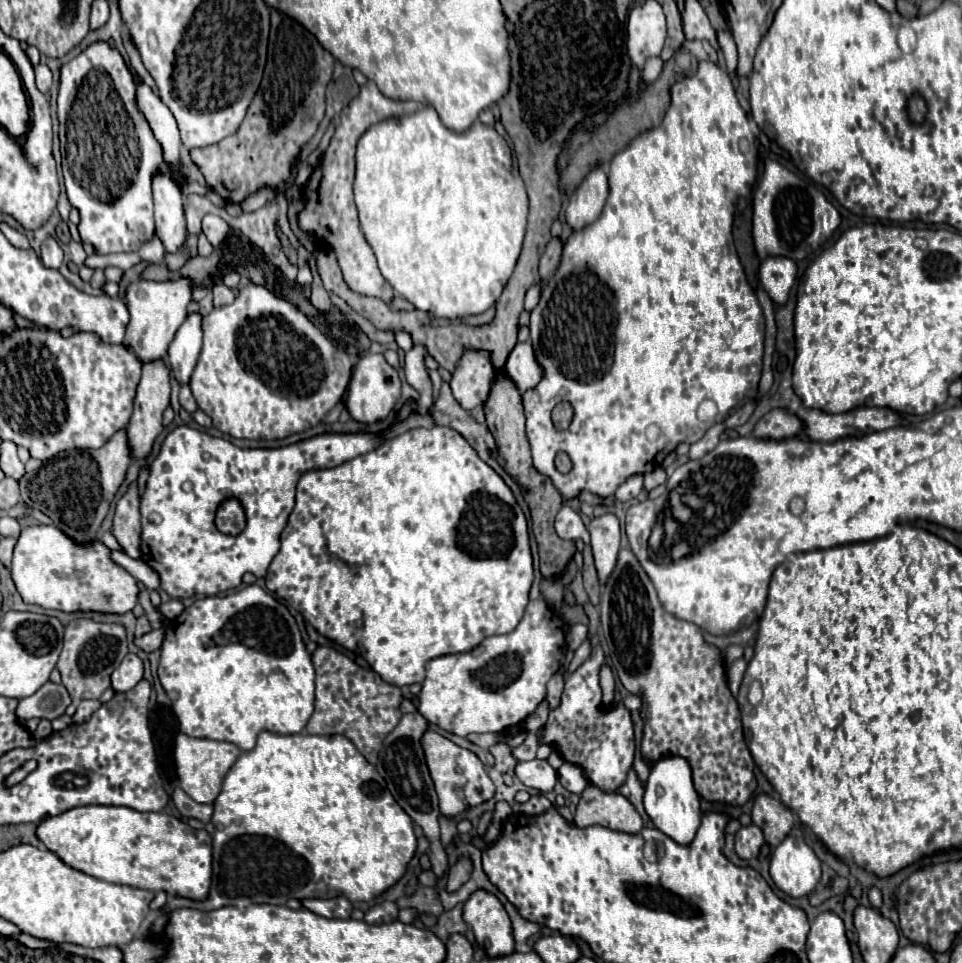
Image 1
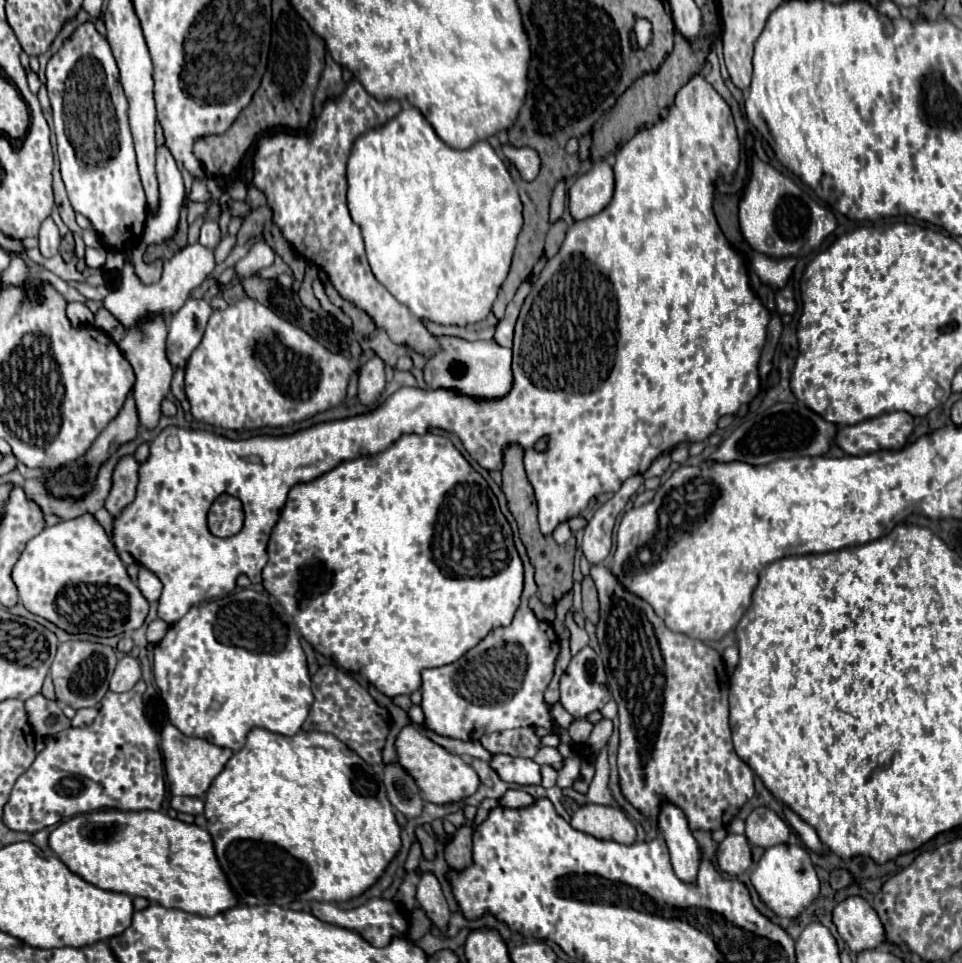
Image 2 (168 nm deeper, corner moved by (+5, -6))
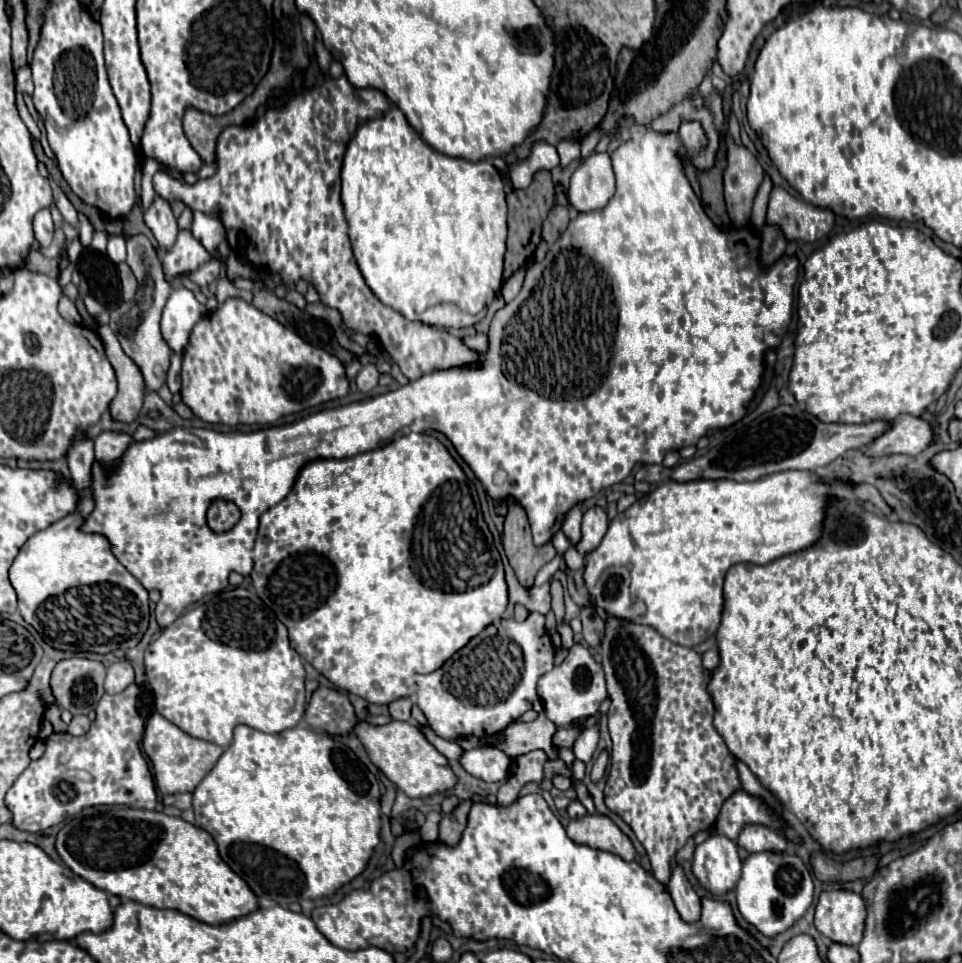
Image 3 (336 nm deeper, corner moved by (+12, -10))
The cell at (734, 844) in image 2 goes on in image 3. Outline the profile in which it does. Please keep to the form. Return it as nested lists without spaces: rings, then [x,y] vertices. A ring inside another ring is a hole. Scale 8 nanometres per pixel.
[[[711,834],[695,848],[691,872],[707,892],[715,896],[727,894],[731,888],[735,888],[741,876],[737,844],[725,836]]]

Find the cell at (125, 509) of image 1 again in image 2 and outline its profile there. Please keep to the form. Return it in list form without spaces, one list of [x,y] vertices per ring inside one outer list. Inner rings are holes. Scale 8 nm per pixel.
[[[126,456],[120,460],[120,464],[114,470],[114,484],[110,490],[110,496],[106,500],[106,510],[112,518],[118,518],[124,510],[124,506],[132,504],[136,498],[136,486],[138,486],[138,464],[134,458]]]

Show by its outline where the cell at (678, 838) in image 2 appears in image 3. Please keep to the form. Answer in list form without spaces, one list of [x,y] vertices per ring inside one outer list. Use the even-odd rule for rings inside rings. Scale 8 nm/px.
[[[673,866],[673,876],[669,880],[669,890],[671,890],[671,898],[675,902],[675,908],[677,908],[679,916],[689,924],[697,922],[701,918],[701,900],[693,892],[691,884],[687,882],[687,878],[683,876],[679,866]]]

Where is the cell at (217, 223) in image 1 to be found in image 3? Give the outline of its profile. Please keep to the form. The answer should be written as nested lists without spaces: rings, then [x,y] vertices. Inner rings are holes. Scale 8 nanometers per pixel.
[[[193,210],[193,226],[191,226],[193,236],[209,250],[215,252],[217,246],[225,238],[225,228],[217,218],[211,218],[207,214],[201,214],[199,210]]]

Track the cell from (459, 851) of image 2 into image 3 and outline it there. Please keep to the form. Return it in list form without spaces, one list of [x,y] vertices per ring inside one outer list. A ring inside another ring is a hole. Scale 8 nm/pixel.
[[[463,800],[463,802],[459,802],[459,806],[453,812],[443,814],[443,818],[439,822],[439,840],[441,842],[455,846],[461,840],[461,834],[467,826],[467,814],[469,814],[471,804],[473,804],[471,800]]]

